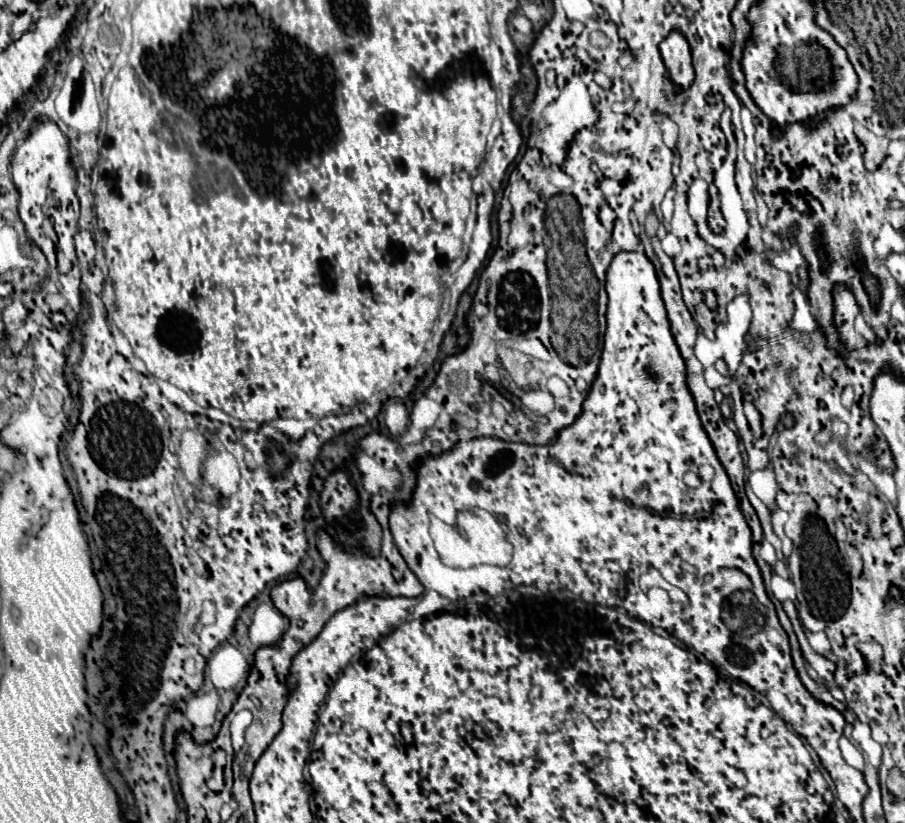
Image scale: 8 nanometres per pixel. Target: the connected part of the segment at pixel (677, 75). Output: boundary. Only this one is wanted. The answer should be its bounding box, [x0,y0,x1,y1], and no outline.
[660,31,694,91]

